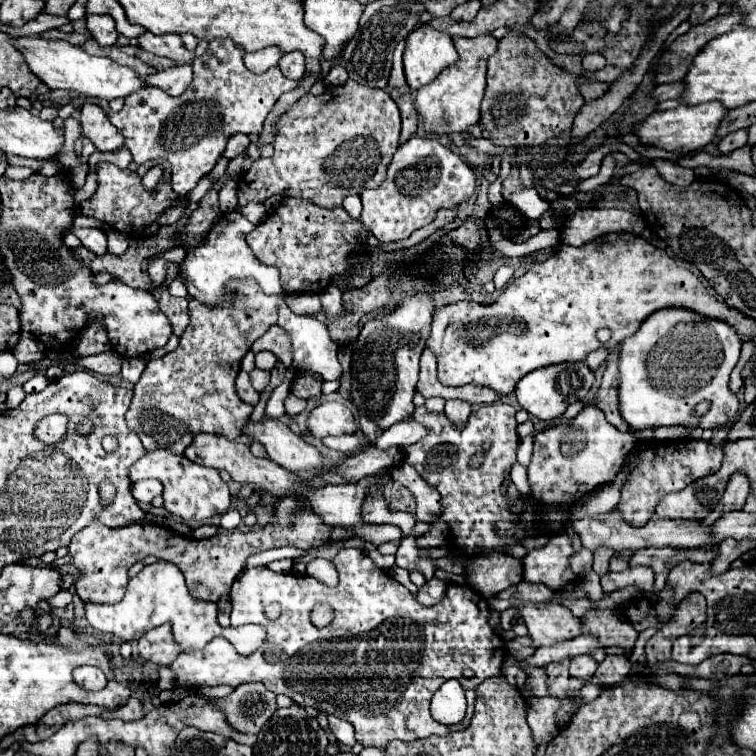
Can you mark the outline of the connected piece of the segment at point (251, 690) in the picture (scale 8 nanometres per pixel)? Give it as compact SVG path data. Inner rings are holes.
M246 683L242 687L236 687L228 697L218 699L218 705L224 711L228 723L234 725L236 731L256 735L262 729L262 725L276 713L276 695L262 683Z

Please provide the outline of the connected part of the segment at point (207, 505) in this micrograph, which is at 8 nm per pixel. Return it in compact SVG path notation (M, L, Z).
M162 449L146 453L138 463L134 463L134 467L130 467L130 481L138 479L158 479L164 487L164 509L182 519L206 521L214 515L222 515L230 507L230 491L228 485L220 479L218 471L192 463L184 455L174 455Z

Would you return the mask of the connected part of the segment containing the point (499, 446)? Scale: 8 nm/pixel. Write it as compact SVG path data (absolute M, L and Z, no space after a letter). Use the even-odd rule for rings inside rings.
M492 403L470 413L466 427L456 429L444 413L432 413L426 407L416 407L414 419L430 427L428 435L406 447L406 463L412 465L418 475L440 493L442 515L448 523L448 543L452 549L464 555L478 551L506 551L510 543L500 539L498 523L506 521L514 503L506 499L510 485L510 467L516 461L518 435L516 435L516 409L508 403ZM490 439L492 447L486 451L486 461L478 469L470 469L468 461L476 451L482 451L482 441Z

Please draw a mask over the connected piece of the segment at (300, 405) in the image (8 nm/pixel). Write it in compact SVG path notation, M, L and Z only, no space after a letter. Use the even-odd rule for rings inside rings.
M292 393L286 397L286 401L284 401L284 407L286 407L286 413L288 415L298 415L300 411L304 411L306 409L306 405L308 405L308 401L306 399L298 399L298 397L294 397Z

